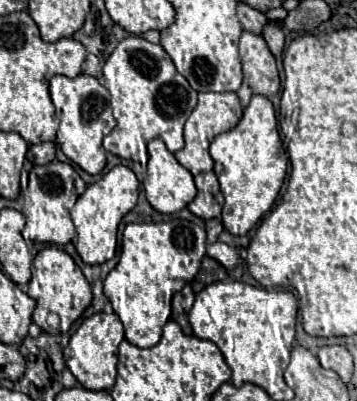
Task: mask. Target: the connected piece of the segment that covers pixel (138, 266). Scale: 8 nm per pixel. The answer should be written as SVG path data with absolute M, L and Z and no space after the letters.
M172 219L164 223L128 223L122 233L122 253L118 265L104 279L104 293L110 299L114 313L120 317L126 339L136 347L154 347L162 337L162 327L170 319L170 301L176 291L194 279L200 261L206 253L206 231L186 219Z

